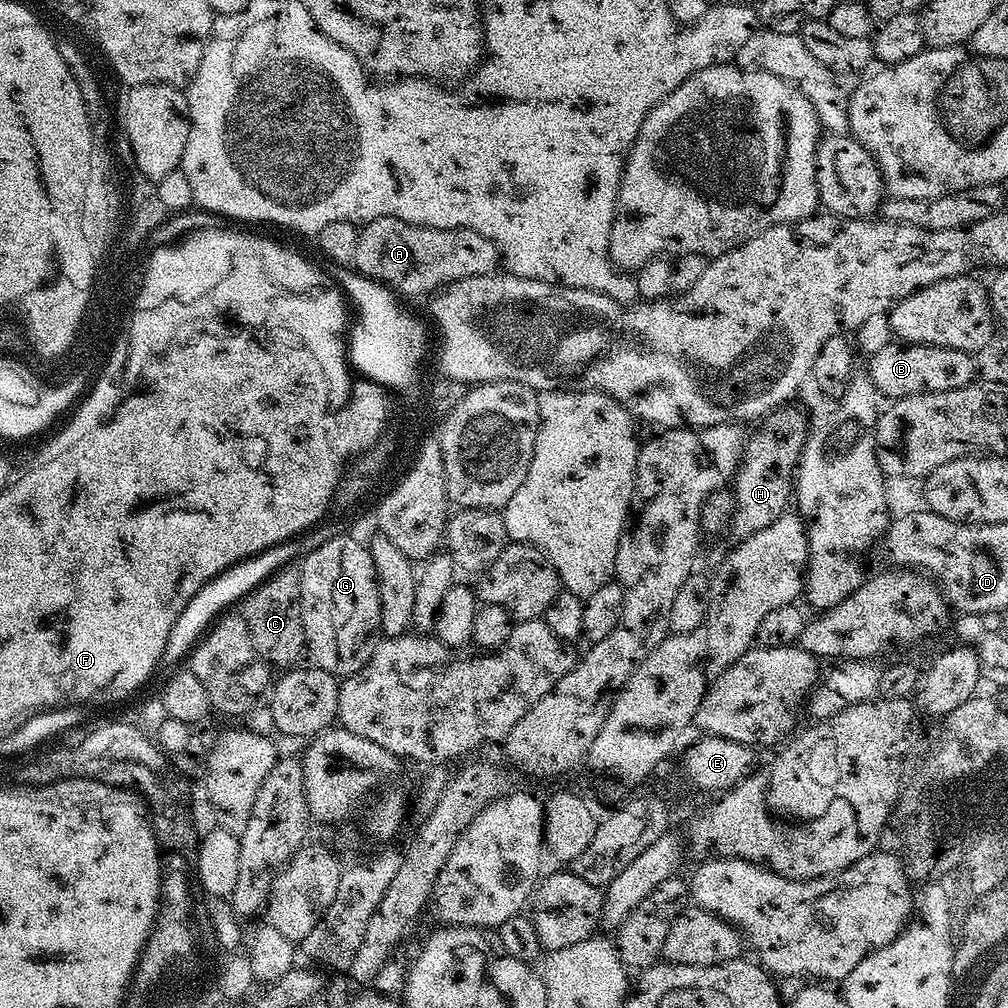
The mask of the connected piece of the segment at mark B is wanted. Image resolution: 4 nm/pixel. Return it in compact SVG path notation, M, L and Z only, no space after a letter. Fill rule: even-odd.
M888 343L876 353L869 355L866 365L877 393L892 400L903 396L913 396L919 392L941 392L951 388L961 388L977 379L973 353L939 348L933 344Z

